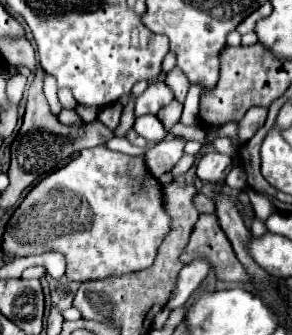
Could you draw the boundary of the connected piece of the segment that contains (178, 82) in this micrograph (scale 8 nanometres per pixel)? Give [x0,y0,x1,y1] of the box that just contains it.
[166,67,190,101]

